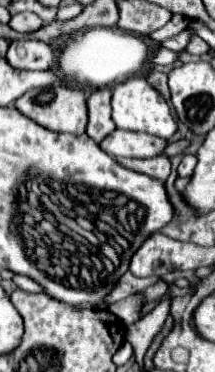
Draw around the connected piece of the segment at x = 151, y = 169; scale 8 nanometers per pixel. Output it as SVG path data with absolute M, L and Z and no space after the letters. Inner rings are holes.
M152 157L152 159L118 159L120 165L124 165L126 169L156 177L156 179L166 179L170 175L170 159L168 157Z

